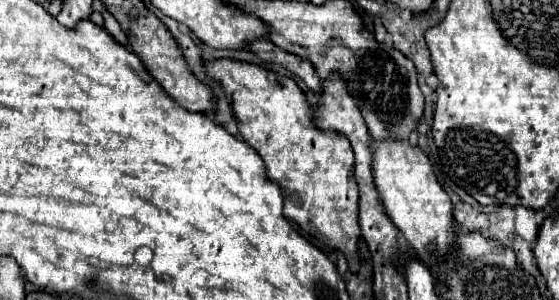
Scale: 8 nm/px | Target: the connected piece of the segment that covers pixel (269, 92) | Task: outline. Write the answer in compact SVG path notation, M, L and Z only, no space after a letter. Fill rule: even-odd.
M235 59L205 61L203 67L207 77L223 87L225 97L233 105L239 135L261 155L269 181L279 183L285 205L291 201L291 206L284 206L284 215L304 233L323 238L342 251L350 271L357 273L361 263L357 255L359 191L353 177L351 143L337 133L331 135L317 129L307 97L291 77Z

